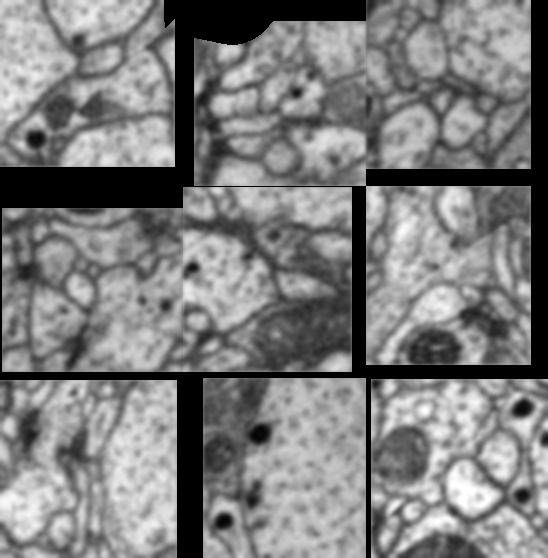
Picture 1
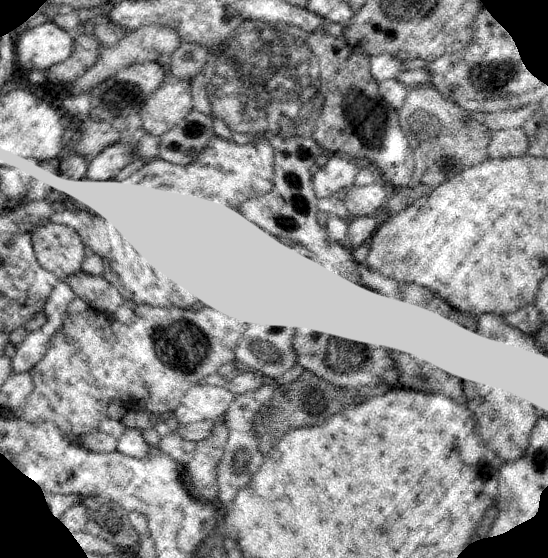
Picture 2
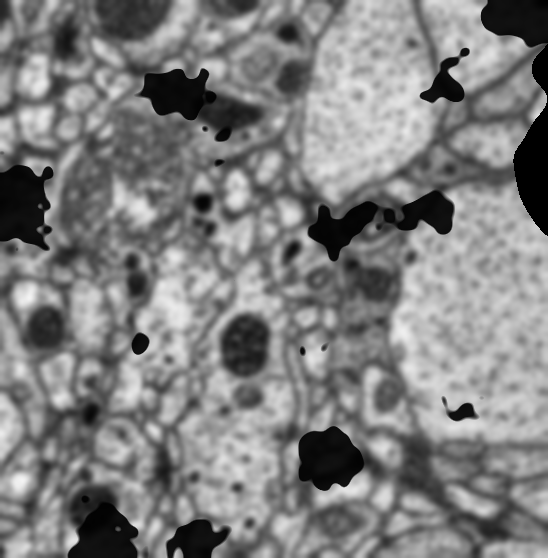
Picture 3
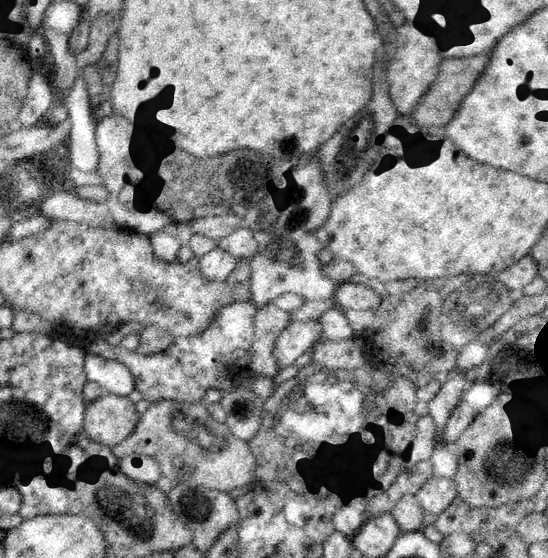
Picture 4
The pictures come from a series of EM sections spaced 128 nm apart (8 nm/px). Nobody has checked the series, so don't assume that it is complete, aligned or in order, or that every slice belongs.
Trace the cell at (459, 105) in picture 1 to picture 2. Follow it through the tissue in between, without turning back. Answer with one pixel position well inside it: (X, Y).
(111, 162)

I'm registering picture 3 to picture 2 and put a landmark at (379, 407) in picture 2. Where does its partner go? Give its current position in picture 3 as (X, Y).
(422, 228)

